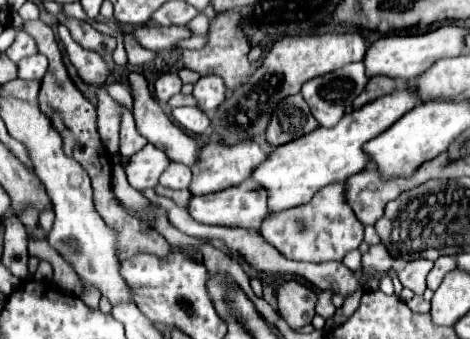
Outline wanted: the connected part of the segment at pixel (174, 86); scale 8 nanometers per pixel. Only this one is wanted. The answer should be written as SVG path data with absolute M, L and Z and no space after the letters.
M166 72L162 74L156 84L154 84L154 90L156 90L156 98L160 104L166 104L174 94L178 94L182 88L182 80L178 74L174 72Z

